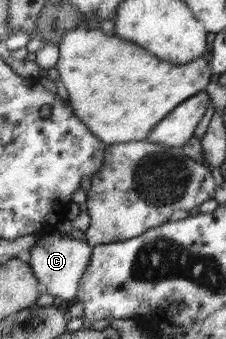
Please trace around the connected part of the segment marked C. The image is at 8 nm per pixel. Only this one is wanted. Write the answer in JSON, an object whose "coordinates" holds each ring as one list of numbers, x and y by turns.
{"coordinates":[[58,230,41,235,41,241,31,249,29,263,41,284,42,292,55,296,61,305,74,301,78,296,82,278,90,266,93,250,87,242,63,235]]}

